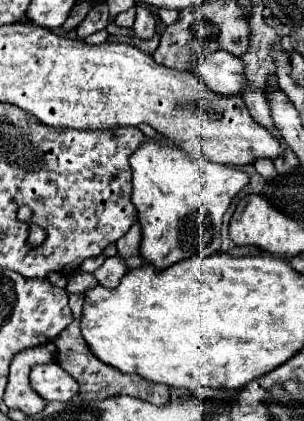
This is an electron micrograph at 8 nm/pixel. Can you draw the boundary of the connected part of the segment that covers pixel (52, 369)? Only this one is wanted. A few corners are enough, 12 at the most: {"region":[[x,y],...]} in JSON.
{"region":[[57,362],[33,366],[31,388],[67,402],[79,384]]}

